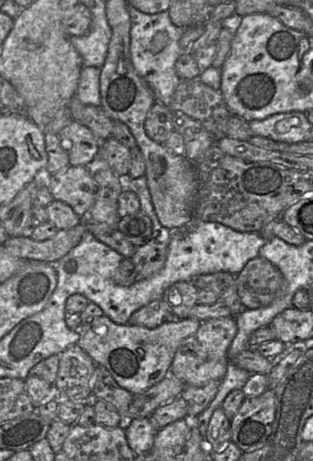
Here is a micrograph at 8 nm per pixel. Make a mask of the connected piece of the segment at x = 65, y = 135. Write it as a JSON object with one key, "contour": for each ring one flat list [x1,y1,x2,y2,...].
{"contour":[[71,120,58,132,58,136,70,165,87,166,98,154,100,141,88,127,77,121]]}

